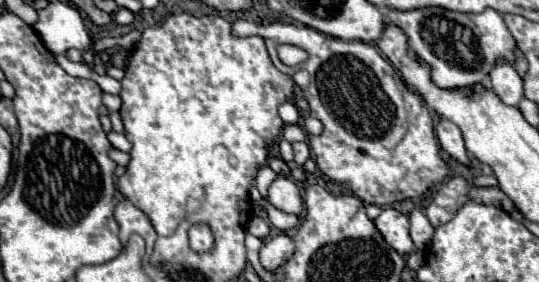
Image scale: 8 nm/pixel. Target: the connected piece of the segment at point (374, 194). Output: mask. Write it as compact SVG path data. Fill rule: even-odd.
M237 19L231 25L231 35L249 37L249 29L253 35L265 37L267 53L281 73L293 77L299 69L309 71L309 87L301 89L295 85L293 93L297 99L307 99L309 115L323 123L323 133L309 135L309 145L319 169L327 177L347 183L357 197L369 199L365 203L389 207L403 199L423 197L451 173L451 167L439 155L429 109L423 99L403 83L399 71L379 54L375 46L329 37L305 25L257 25L245 19ZM279 43L295 43L307 49L309 59L299 67L281 67L275 53ZM395 81L401 85L401 91Z

